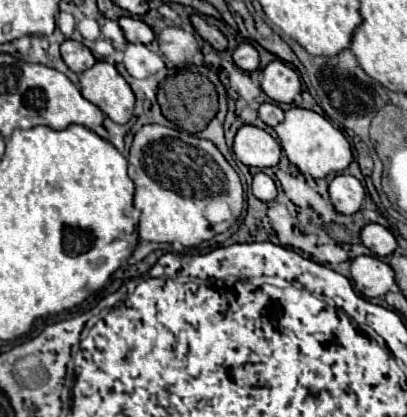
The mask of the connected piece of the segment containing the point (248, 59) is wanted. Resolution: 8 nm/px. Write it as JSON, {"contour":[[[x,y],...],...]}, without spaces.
{"contour":[[[240,43],[240,45],[234,49],[232,59],[234,59],[234,63],[236,63],[240,69],[244,69],[244,71],[254,71],[254,69],[258,69],[258,65],[260,65],[258,51],[256,51],[250,43]]]}

